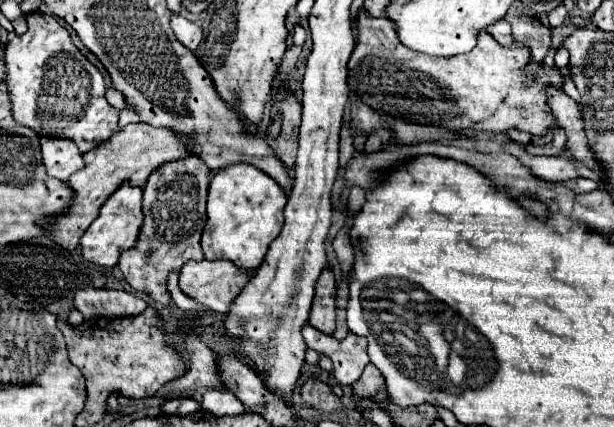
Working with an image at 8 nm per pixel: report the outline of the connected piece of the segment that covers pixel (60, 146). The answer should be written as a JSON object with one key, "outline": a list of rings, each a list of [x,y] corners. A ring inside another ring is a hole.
{"outline":[[[41,138],[43,164],[49,176],[59,180],[69,180],[69,176],[85,166],[83,154],[77,144],[69,138]]]}

